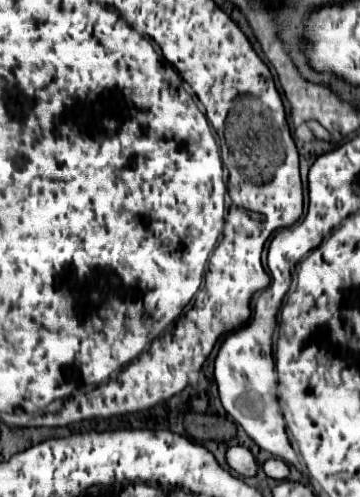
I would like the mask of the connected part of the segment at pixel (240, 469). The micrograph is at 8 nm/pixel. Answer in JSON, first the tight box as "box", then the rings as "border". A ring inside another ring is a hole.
{"box":[225,446,259,476],"border":[[[243,446],[229,448],[227,454],[225,454],[225,460],[227,460],[229,468],[235,470],[237,474],[241,474],[241,476],[255,476],[257,470],[259,470],[253,454]]]}

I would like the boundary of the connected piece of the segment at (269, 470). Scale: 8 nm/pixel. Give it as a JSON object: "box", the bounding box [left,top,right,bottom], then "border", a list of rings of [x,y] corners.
{"box":[263,458,289,480],"border":[[[269,458],[263,462],[263,472],[269,476],[269,478],[275,478],[275,480],[285,480],[289,476],[289,466],[283,462],[283,460],[277,460],[277,458]]]}

